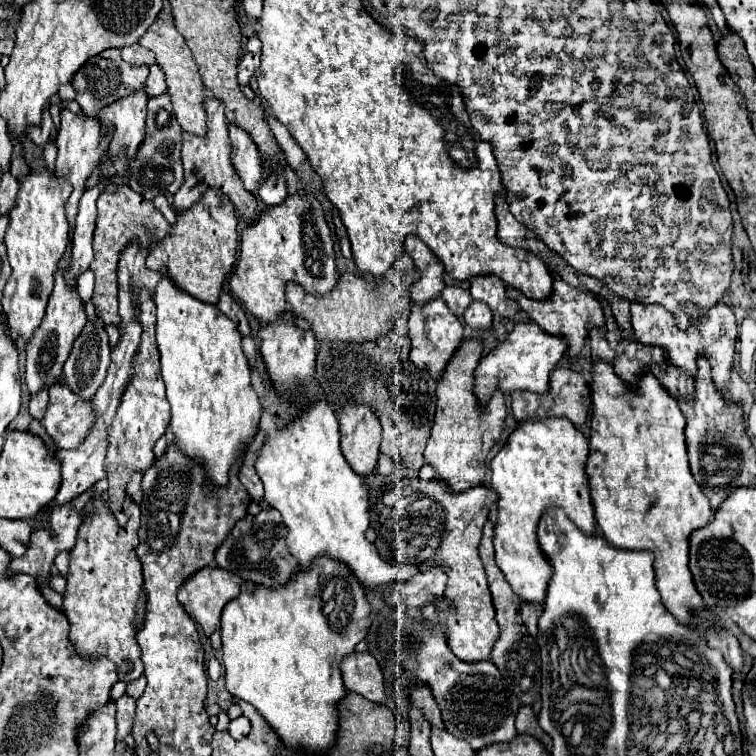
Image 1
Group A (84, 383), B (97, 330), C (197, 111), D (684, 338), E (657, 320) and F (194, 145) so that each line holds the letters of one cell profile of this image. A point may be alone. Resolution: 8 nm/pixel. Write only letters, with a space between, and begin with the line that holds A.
A B
C
D E
F

